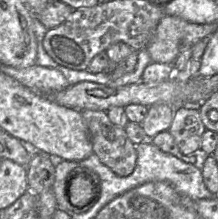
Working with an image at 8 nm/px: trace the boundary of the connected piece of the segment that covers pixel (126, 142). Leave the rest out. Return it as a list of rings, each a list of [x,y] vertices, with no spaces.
[[[82,110],[81,115],[88,129],[93,154],[118,176],[130,175],[136,166],[137,151],[136,145],[127,137],[124,128],[113,124],[108,119],[106,111]]]

